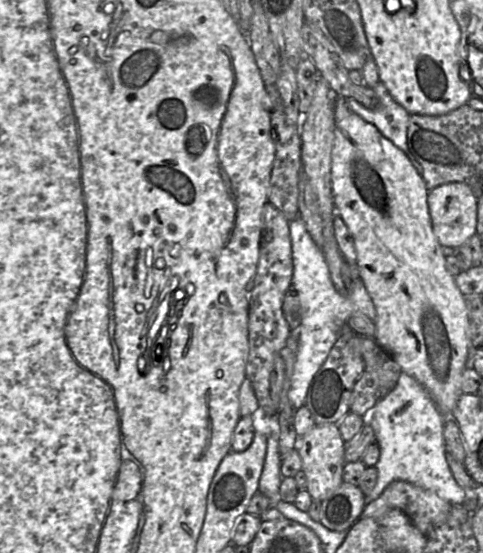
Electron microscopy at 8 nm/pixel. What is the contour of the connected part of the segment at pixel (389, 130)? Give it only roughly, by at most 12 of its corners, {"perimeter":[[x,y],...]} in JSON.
{"perimeter":[[381,81],[371,88],[380,101],[347,107],[401,149],[422,176],[407,145],[411,114],[393,101]]}

